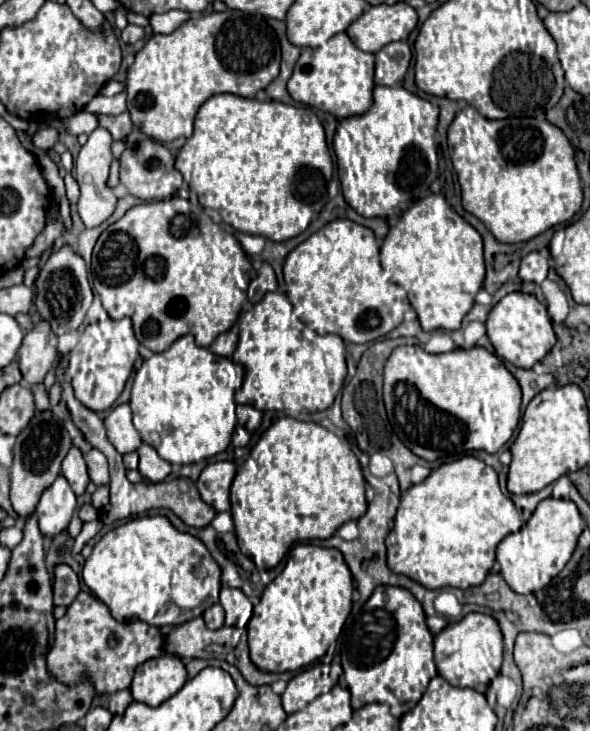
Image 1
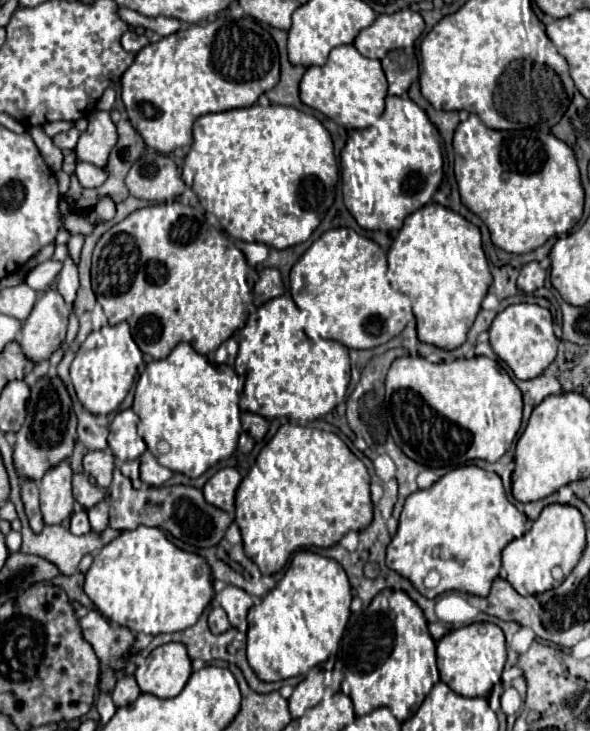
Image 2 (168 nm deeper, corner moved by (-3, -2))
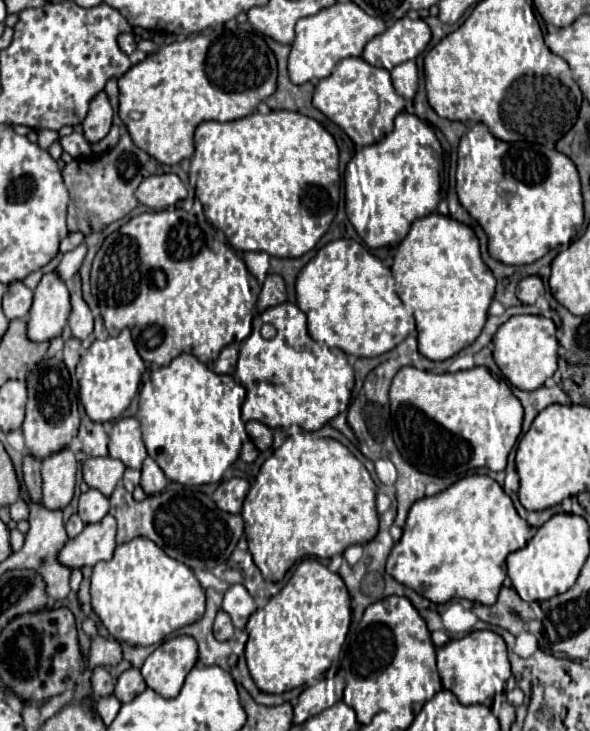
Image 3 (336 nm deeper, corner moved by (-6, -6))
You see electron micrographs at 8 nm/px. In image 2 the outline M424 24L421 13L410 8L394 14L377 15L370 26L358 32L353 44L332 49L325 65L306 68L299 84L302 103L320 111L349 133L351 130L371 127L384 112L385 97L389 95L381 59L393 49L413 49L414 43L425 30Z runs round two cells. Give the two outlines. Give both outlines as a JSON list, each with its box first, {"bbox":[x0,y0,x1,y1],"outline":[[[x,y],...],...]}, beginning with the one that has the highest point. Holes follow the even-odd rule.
[{"bbox":[353,8,424,59],"outline":[[[410,8],[401,9],[394,14],[381,14],[376,16],[376,20],[370,26],[361,29],[358,36],[354,38],[353,45],[364,57],[370,59],[383,59],[388,51],[393,49],[413,49],[414,43],[424,32],[424,19],[418,11]]]},{"bbox":[299,44,389,133],"outline":[[[353,44],[339,45],[332,49],[325,65],[307,67],[299,84],[299,96],[302,103],[315,111],[320,111],[330,121],[347,129],[349,133],[351,130],[365,129],[374,125],[384,112],[387,95],[389,95],[388,82],[381,66],[381,60],[364,57]]]}]

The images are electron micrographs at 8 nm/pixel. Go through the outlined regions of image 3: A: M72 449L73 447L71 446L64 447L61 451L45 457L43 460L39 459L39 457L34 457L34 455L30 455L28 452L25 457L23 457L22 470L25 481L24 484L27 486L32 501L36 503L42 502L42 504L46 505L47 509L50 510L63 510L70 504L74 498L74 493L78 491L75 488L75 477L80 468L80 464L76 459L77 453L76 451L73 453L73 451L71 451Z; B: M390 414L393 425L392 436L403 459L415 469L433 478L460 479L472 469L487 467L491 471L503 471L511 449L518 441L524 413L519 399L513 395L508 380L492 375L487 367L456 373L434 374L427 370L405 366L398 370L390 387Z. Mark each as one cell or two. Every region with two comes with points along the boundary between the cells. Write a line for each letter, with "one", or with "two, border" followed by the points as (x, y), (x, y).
A: two, border (42, 460), (40, 468), (42, 501)
B: one

